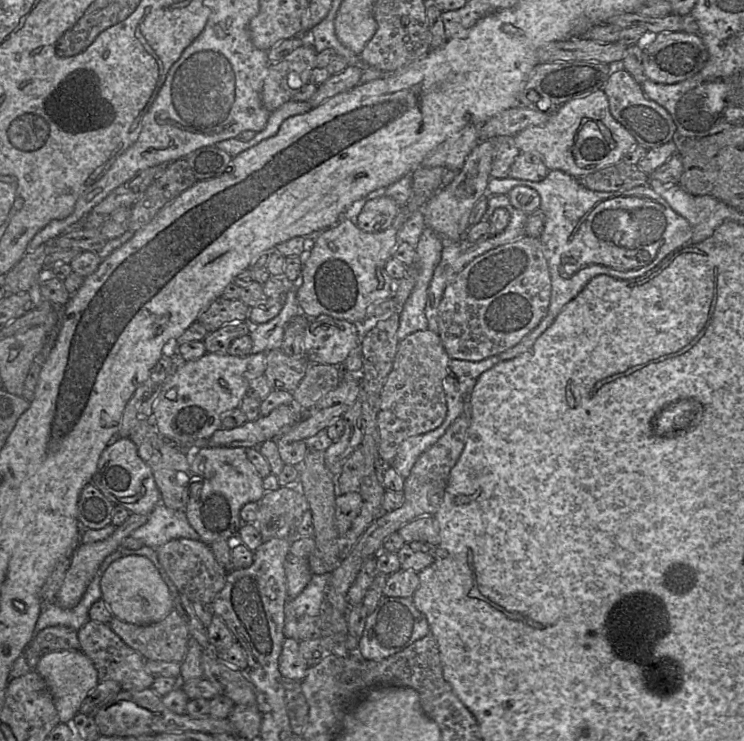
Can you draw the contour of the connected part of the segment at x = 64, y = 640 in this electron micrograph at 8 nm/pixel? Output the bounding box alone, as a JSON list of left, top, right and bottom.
[29,626,81,656]

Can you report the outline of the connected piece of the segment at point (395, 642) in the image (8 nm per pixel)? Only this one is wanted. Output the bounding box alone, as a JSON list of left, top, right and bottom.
[356,595,429,661]

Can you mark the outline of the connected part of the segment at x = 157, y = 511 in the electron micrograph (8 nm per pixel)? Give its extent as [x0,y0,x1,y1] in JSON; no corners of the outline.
[130,503,200,549]

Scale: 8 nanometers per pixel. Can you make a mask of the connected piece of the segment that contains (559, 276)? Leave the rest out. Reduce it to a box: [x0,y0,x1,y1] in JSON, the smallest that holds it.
[391,170,692,479]

